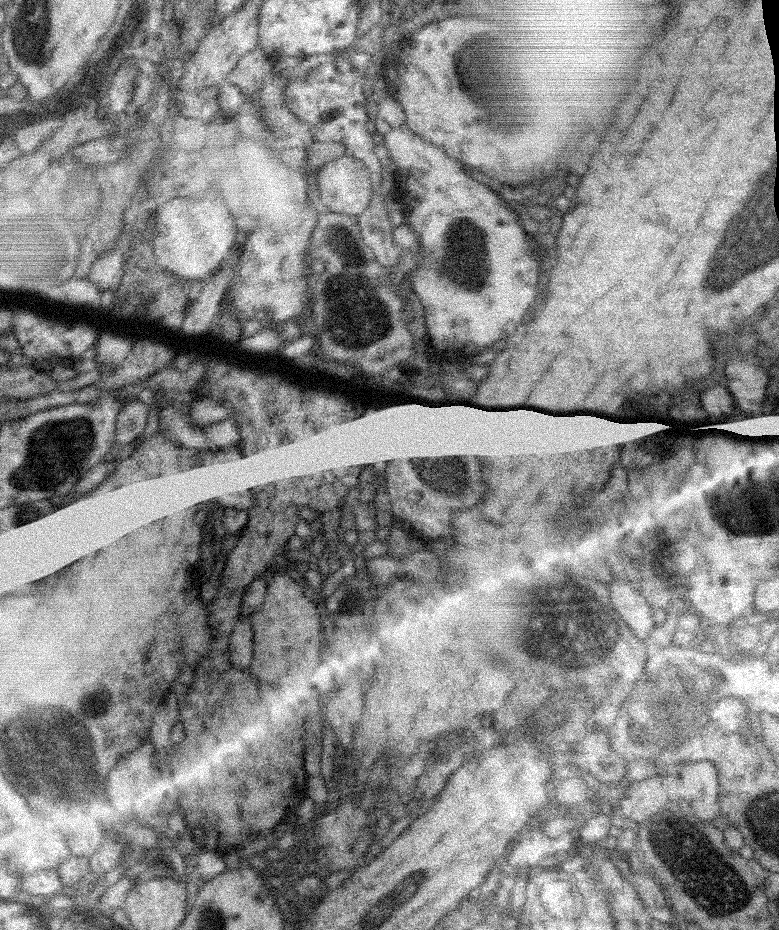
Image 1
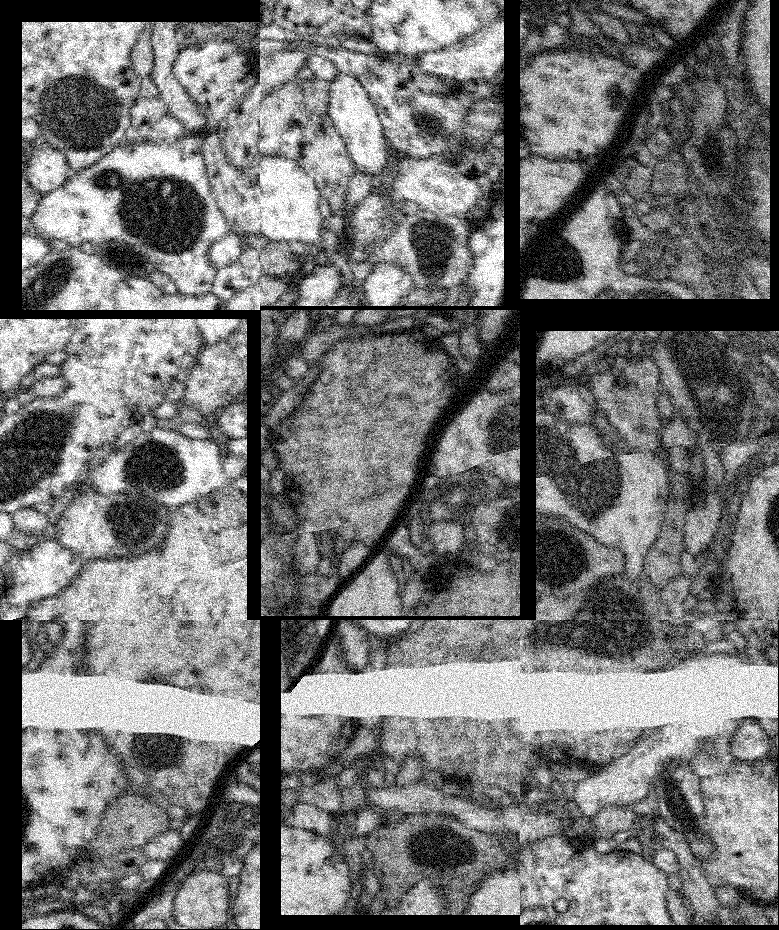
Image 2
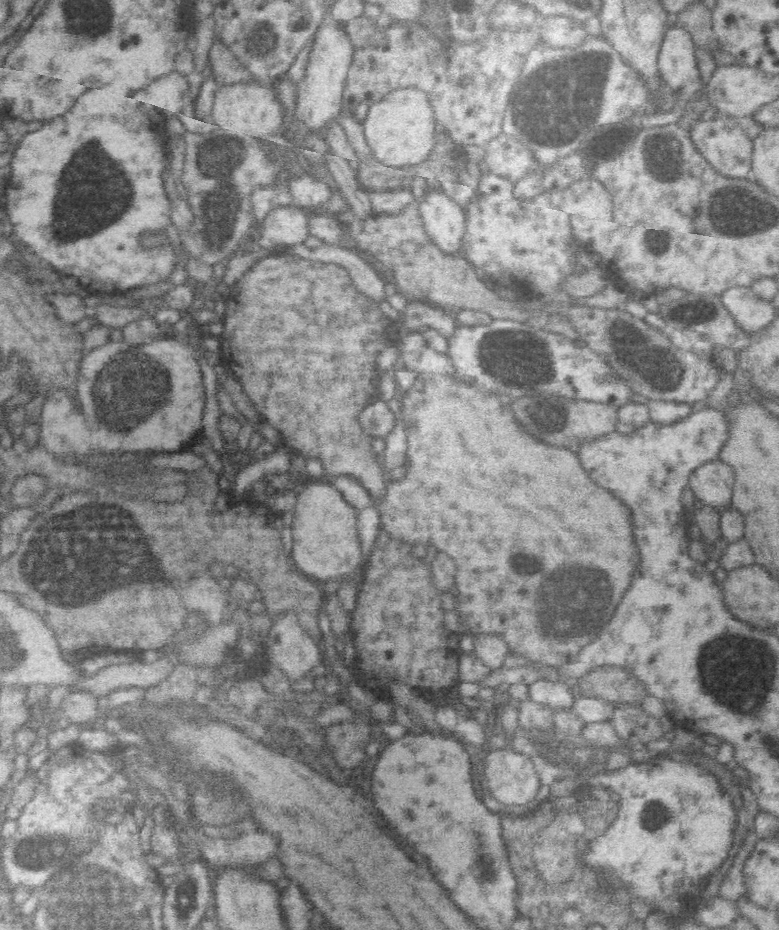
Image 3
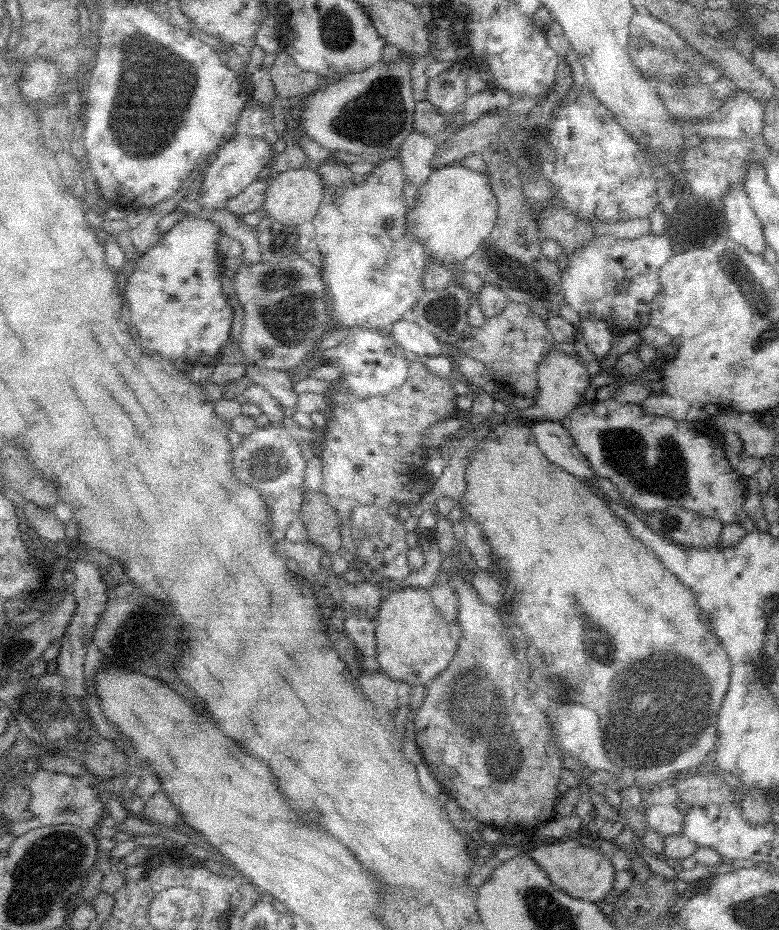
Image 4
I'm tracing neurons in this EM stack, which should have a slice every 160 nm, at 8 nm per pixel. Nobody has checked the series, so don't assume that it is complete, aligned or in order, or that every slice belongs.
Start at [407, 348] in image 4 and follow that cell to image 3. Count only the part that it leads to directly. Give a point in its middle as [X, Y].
[285, 226]

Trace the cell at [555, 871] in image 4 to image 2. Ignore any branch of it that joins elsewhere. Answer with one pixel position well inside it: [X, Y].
[202, 903]

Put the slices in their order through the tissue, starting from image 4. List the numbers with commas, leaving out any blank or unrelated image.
4, 1, 3, 2

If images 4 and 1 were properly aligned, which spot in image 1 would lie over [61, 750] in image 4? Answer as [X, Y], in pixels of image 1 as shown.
[671, 732]

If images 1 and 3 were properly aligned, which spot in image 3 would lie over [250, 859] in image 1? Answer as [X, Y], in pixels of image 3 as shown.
[405, 730]

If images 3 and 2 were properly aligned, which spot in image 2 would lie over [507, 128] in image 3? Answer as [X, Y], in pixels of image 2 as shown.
[215, 231]

